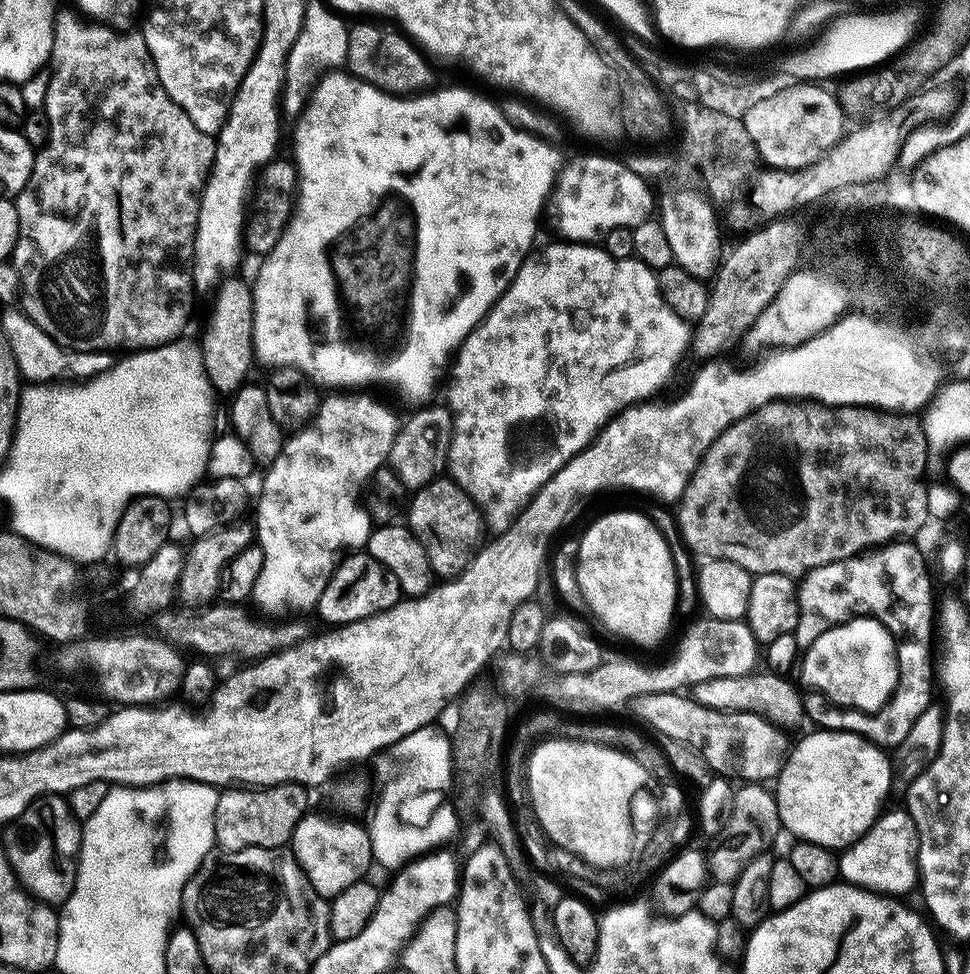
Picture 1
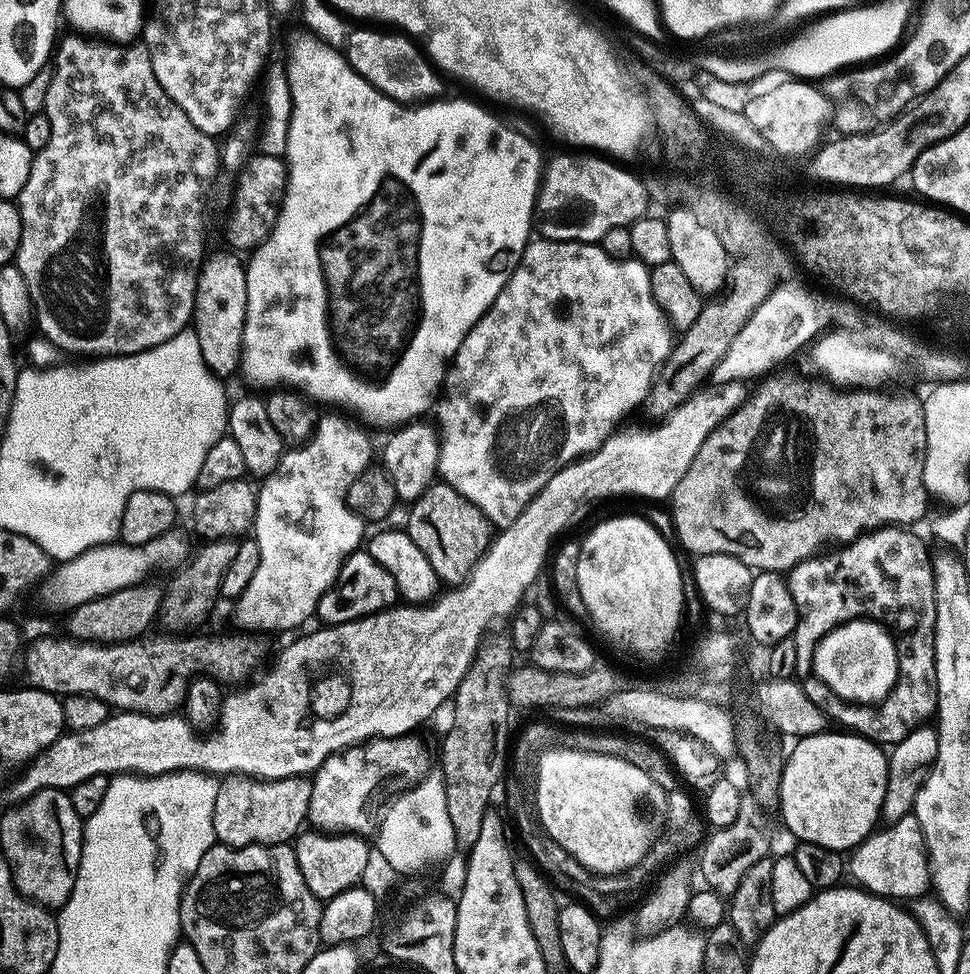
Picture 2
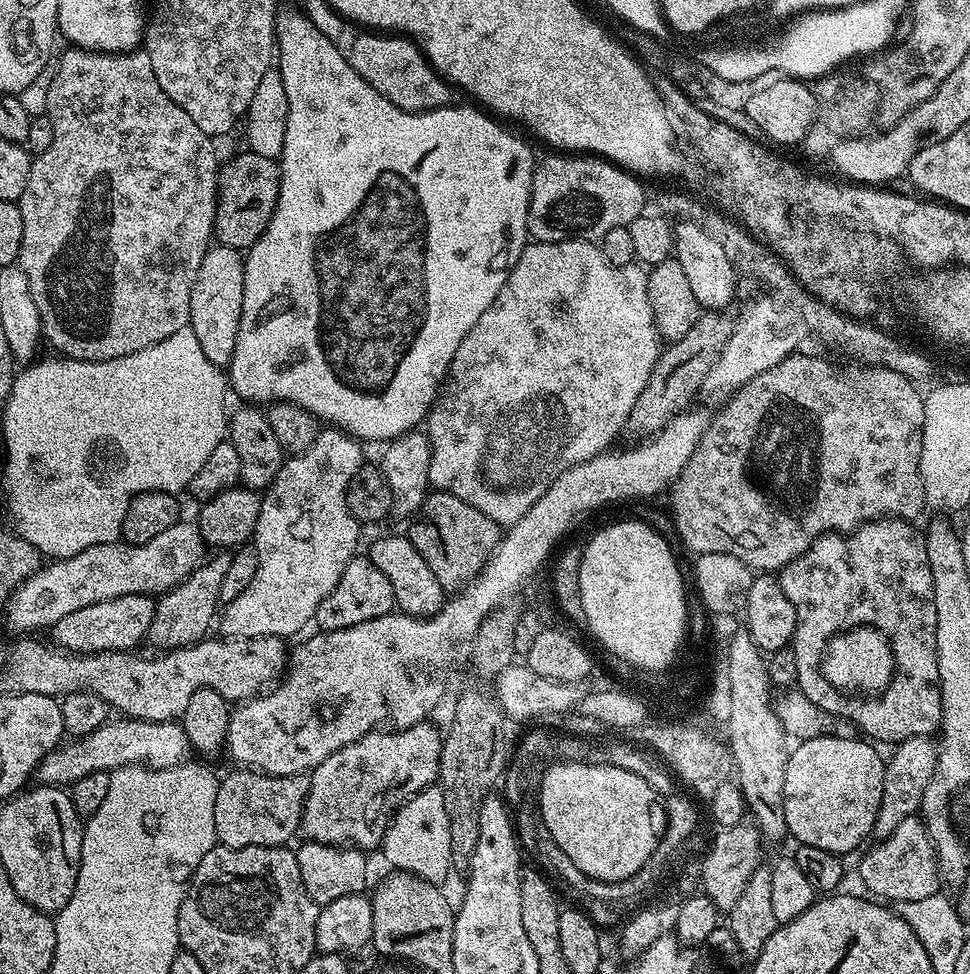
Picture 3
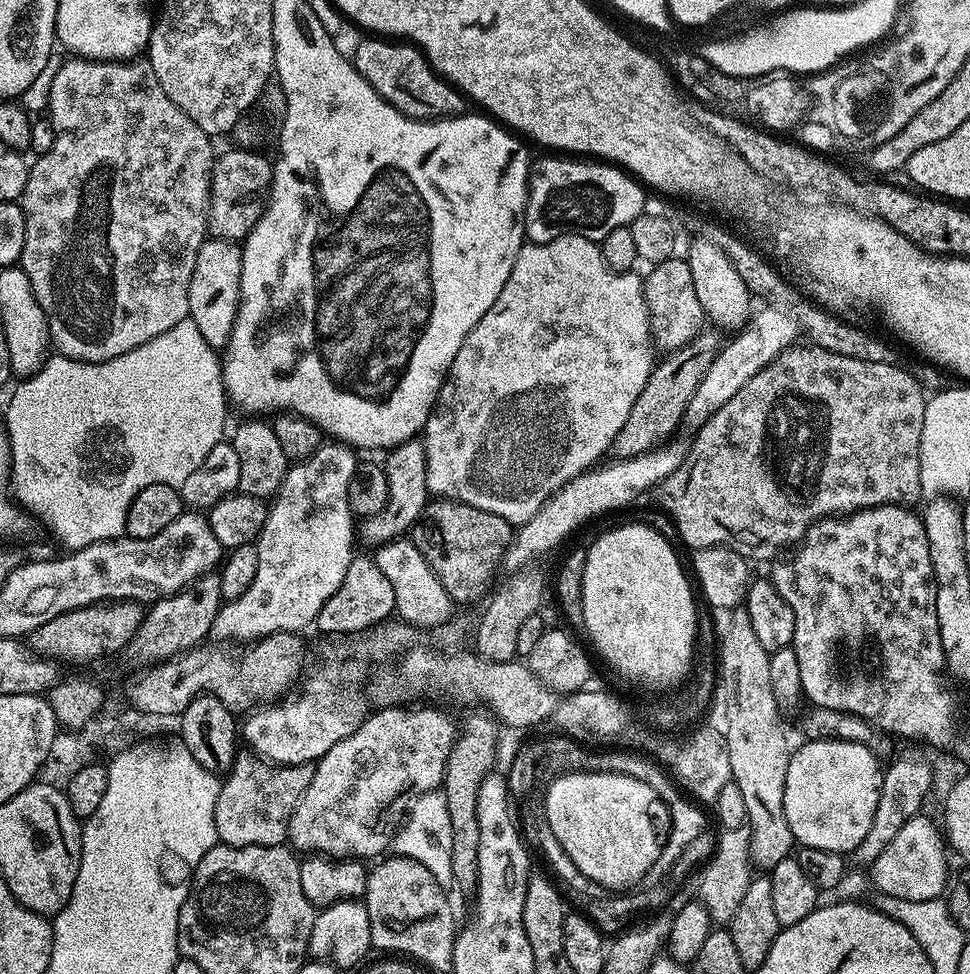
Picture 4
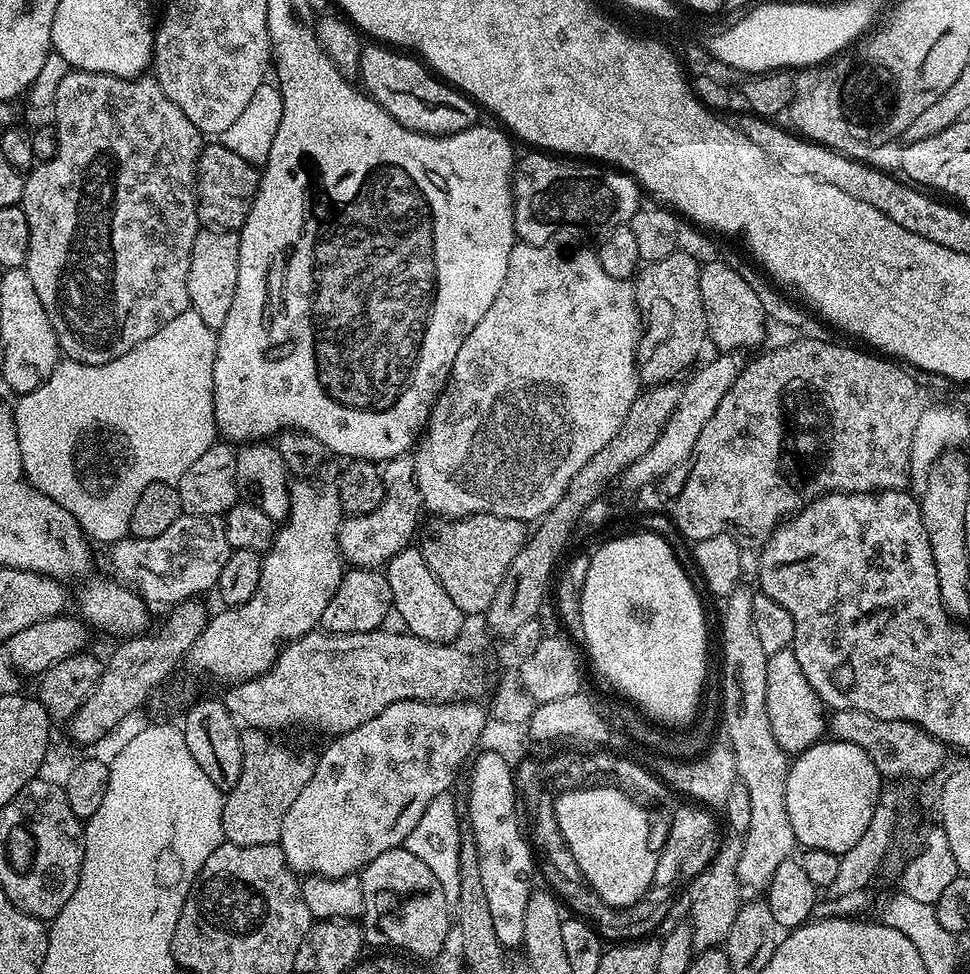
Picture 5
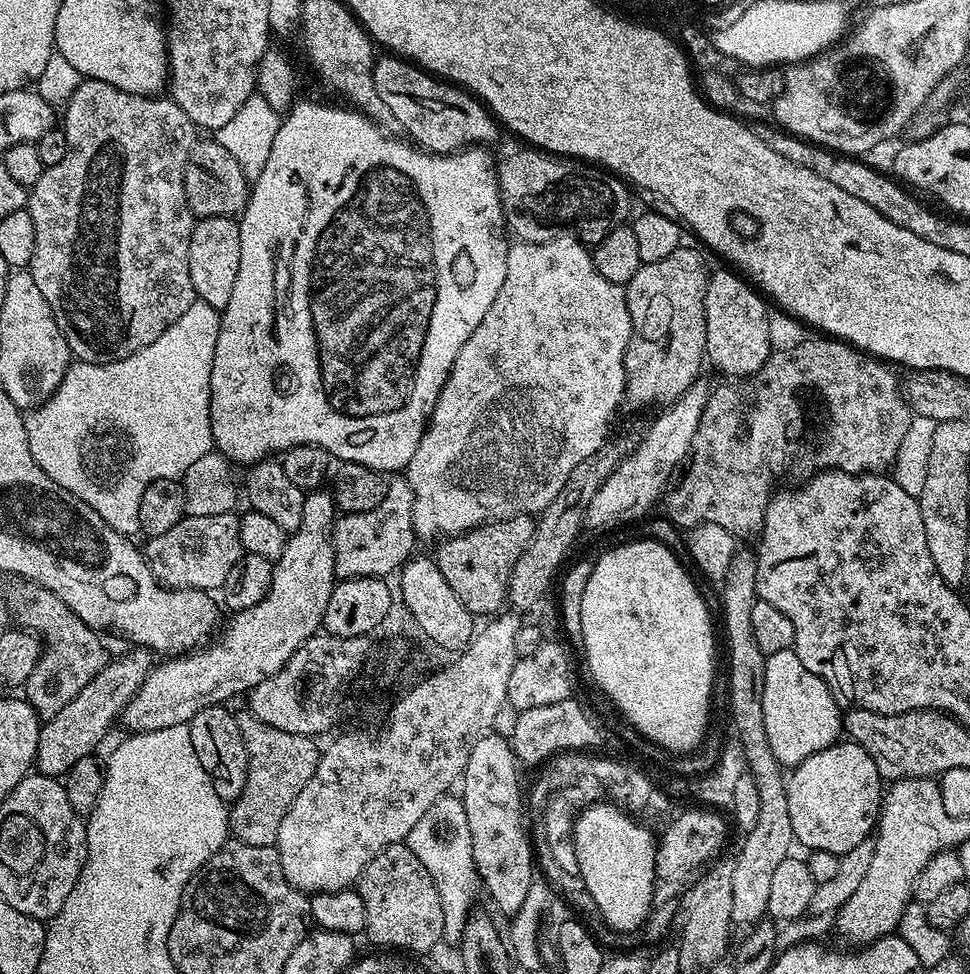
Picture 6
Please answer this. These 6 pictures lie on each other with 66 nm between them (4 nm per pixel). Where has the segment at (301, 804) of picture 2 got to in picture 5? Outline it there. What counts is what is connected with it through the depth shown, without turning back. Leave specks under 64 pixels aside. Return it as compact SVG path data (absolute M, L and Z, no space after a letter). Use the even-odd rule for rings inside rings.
M245 727L240 734L242 746L242 774L238 778L238 786L234 786L231 792L224 796L222 806L222 830L227 843L238 846L266 846L267 844L279 844L282 834L282 822L294 806L294 798L306 790L306 782L316 773L317 757L308 752L295 752L276 740L271 740L267 731L258 728Z

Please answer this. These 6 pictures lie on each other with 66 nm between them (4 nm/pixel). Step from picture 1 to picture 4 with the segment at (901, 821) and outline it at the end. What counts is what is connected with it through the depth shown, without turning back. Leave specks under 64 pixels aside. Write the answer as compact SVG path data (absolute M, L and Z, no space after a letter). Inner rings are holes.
M919 814L905 822L902 830L898 830L898 835L878 854L876 861L870 865L872 872L872 888L878 892L885 892L897 898L906 898L907 901L926 902L927 899L938 900L945 895L950 883L950 872L948 876L948 856L949 849L946 847L945 837L941 829L926 814Z

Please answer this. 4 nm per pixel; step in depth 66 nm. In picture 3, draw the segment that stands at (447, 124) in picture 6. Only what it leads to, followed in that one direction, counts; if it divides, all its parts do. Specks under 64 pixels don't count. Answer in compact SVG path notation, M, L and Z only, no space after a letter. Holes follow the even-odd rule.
M392 34L368 35L372 36L358 37L346 48L346 55L348 65L365 82L374 86L378 94L382 94L404 112L433 112L435 108L446 108L453 103L453 89L449 81L429 64L428 57L411 39L397 38Z

